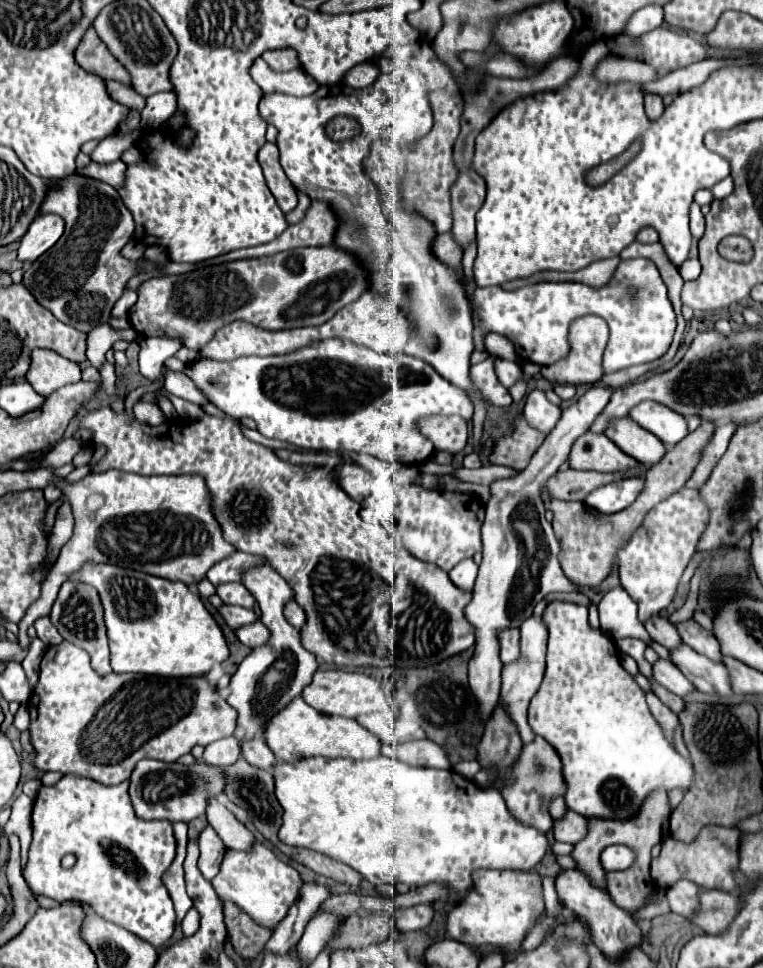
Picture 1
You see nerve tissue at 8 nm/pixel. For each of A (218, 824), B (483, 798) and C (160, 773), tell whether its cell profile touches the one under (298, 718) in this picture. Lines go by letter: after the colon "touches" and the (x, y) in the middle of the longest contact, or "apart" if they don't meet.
A: apart
B: touches (327, 757)
C: apart

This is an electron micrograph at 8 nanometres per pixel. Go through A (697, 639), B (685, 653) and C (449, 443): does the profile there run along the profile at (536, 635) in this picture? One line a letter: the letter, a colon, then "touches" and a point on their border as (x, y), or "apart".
A: apart
B: apart
C: apart

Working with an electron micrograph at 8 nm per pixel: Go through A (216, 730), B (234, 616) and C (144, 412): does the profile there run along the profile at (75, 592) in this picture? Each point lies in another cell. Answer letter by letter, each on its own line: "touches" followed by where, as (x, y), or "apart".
A: touches (89, 657)
B: apart
C: apart

